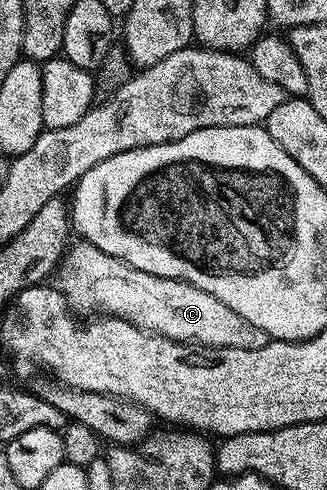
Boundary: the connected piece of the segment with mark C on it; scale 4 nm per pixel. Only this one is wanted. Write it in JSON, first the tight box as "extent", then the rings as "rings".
{"extent":[60,242,272,350],"rings":[[[78,242],[71,252],[65,253],[61,270],[60,291],[78,314],[121,316],[145,332],[157,332],[170,340],[200,348],[260,350],[260,346],[268,346],[272,339],[264,330],[252,326],[248,318],[240,318],[236,310],[224,306],[220,298],[212,298],[208,290],[200,290],[186,280],[144,274],[144,270],[136,270],[120,258],[112,258],[112,254],[104,254],[104,250],[85,242]]]}

